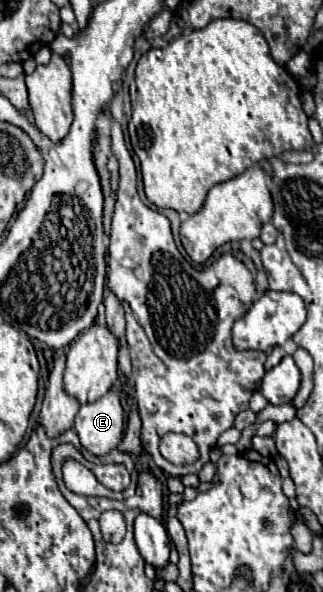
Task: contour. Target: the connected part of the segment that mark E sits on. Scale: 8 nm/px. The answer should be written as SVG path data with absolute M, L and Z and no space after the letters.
M110 389L104 397L80 405L74 429L82 447L94 455L106 455L118 447L124 433L124 409L118 391Z

